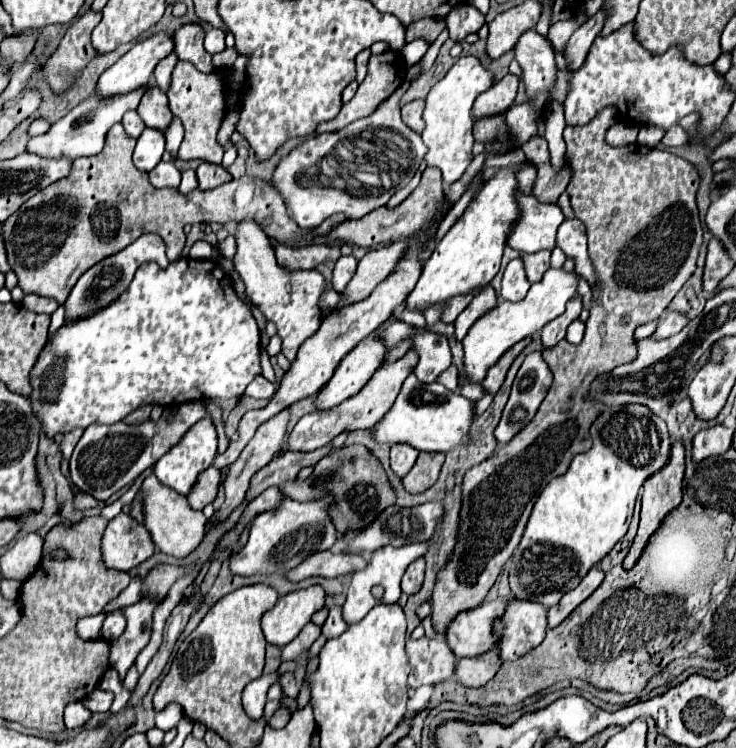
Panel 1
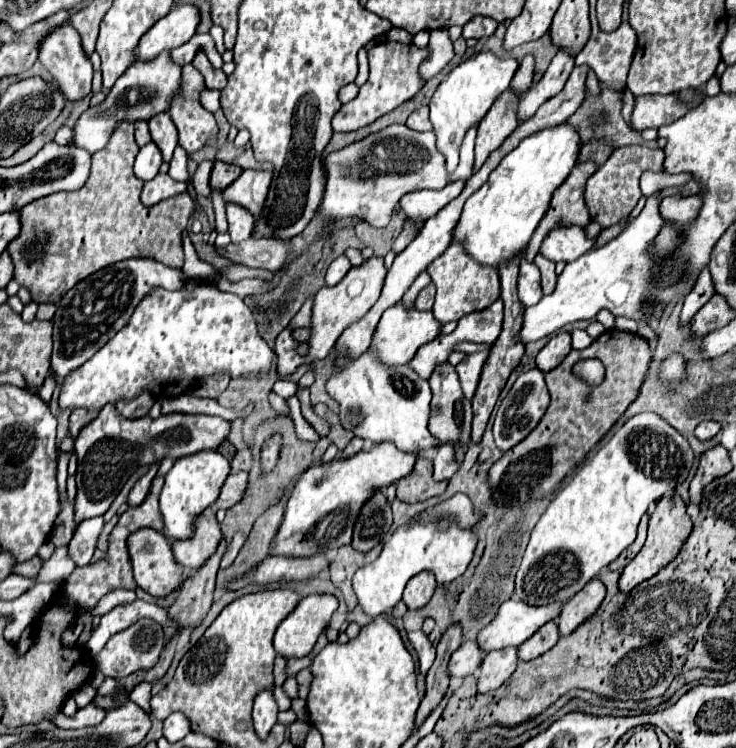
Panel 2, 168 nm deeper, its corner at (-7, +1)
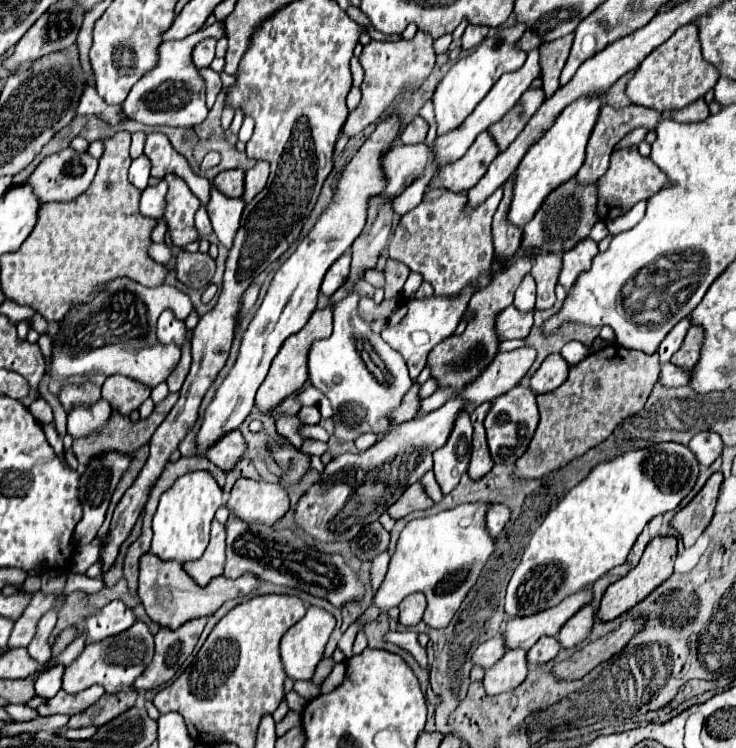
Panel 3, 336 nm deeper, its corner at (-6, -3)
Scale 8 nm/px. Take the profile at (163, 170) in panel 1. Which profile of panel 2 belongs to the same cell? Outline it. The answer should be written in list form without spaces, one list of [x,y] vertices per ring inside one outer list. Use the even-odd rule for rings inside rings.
[[[157,175],[151,181],[147,181],[143,185],[143,193],[141,193],[141,203],[145,207],[153,207],[165,199],[177,197],[187,189],[187,183],[177,183],[175,179],[171,179],[169,175]]]

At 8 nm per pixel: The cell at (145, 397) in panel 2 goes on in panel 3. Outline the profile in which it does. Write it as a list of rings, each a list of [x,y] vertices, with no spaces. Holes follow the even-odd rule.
[[[110,375],[102,385],[102,397],[112,405],[112,411],[130,417],[150,397],[150,387],[124,375]]]

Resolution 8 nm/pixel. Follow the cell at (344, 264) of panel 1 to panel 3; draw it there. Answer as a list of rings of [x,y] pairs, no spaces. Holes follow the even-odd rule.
[[[344,253],[330,269],[328,269],[328,275],[324,277],[324,283],[320,287],[320,291],[330,297],[338,287],[342,287],[348,279],[348,267],[350,267],[350,255]]]

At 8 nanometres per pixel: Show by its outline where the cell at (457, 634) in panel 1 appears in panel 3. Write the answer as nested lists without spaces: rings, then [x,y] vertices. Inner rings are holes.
[[[578,591],[576,595],[570,595],[564,599],[564,603],[558,603],[556,607],[550,607],[548,611],[542,611],[540,615],[528,615],[524,619],[508,619],[504,629],[504,641],[508,649],[530,649],[542,635],[556,635],[560,627],[586,603],[592,601],[592,593]]]

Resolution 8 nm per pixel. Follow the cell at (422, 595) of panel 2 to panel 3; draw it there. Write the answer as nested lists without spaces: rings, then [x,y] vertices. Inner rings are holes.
[[[412,593],[398,607],[400,607],[400,623],[406,627],[416,625],[422,621],[422,615],[426,611],[426,599],[422,593]]]

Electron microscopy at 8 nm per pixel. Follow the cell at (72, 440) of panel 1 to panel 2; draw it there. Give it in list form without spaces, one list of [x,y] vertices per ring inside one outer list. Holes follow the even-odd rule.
[[[75,409],[71,413],[71,423],[69,423],[69,431],[71,431],[71,437],[75,439],[77,433],[81,431],[81,427],[85,427],[85,423],[89,423],[89,419],[95,419],[97,417],[97,409],[89,411],[89,409]]]

